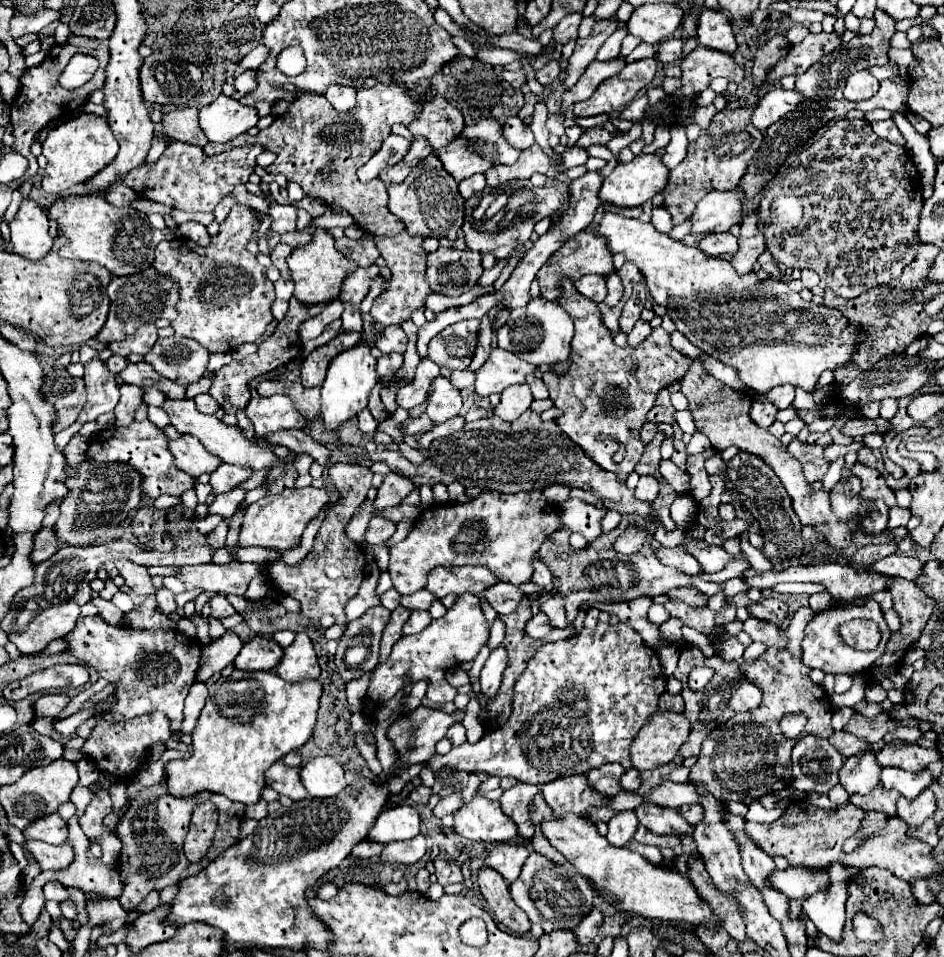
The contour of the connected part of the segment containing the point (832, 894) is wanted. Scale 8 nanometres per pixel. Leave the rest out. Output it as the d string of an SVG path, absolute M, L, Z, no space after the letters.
M832 863L828 869L832 869L832 881L836 881L836 885L832 885L832 889L826 889L824 893L816 893L812 897L808 897L802 903L802 911L806 911L806 915L810 917L810 921L816 925L816 929L828 937L830 941L838 941L842 939L842 929L844 929L844 903L846 903L846 889L844 885L840 885L840 881L844 881L844 877L848 877L844 865L840 863Z

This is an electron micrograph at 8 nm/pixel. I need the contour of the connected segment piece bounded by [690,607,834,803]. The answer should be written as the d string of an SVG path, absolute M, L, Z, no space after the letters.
M800 607L790 619L790 625L786 629L780 629L780 637L786 639L784 649L774 645L774 647L768 647L760 659L740 661L742 673L746 673L748 679L756 681L762 687L762 693L764 693L762 705L752 713L752 717L746 717L746 713L734 715L734 723L730 725L732 737L728 737L728 741L720 739L720 725L718 725L704 739L702 751L694 767L690 769L690 781L694 785L704 785L722 803L744 801L746 797L758 799L760 795L766 795L790 785L790 765L786 757L788 751L780 749L780 743L788 741L780 729L780 719L786 713L804 713L808 717L806 727L810 727L810 733L816 737L828 739L834 733L830 725L832 705L826 693L816 683L812 683L808 675L810 667L806 667L800 661L804 627L812 617L814 617L814 611L810 607Z

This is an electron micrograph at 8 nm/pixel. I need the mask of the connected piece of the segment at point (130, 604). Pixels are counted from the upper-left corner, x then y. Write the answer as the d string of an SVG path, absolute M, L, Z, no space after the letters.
M118 591L118 593L112 597L112 603L114 603L124 615L128 615L128 613L134 609L134 601L132 601L132 597L126 595L126 593L122 593L122 591Z

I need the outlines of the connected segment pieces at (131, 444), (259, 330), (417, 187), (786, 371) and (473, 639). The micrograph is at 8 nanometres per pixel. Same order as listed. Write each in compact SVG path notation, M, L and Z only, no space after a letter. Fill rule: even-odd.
M134 421L128 427L112 427L104 437L98 437L90 443L88 451L86 451L86 459L90 461L98 461L98 463L110 463L110 461L122 461L122 463L130 463L132 467L136 467L142 477L144 477L144 493L152 499L160 497L160 495L174 495L180 497L186 489L194 487L194 479L190 475L186 475L184 471L176 469L174 465L174 457L168 449L168 439L162 433L162 429L158 429L154 423L150 421Z
M234 205L226 221L220 223L220 235L208 247L200 247L184 237L156 245L152 265L180 283L178 317L172 321L172 327L178 335L192 337L210 353L232 353L238 345L258 341L274 319L270 313L270 305L276 299L274 285L266 277L266 267L246 251L246 243L258 227L260 221L250 207Z
M434 153L422 159L420 165L416 165L416 169L412 169L412 173L402 183L390 183L388 195L390 211L406 223L406 229L412 235L438 237L450 241L458 237L464 215L464 199L458 193L456 179L450 177L450 173L442 167L442 161Z
M606 213L598 233L608 239L608 249L612 253L624 253L626 259L642 271L652 299L668 309L668 315L674 321L676 329L706 355L718 359L724 365L736 367L740 379L754 391L768 393L772 387L784 383L802 387L804 391L814 391L820 373L826 369L834 371L844 367L856 353L860 339L868 335L868 331L862 325L850 325L850 321L840 311L830 309L826 305L808 303L802 297L798 297L798 293L782 287L782 281L772 281L772 277L758 279L754 271L738 275L738 271L728 261L720 257L706 257L698 247L688 247L682 241L676 241L670 235L656 231L652 223L642 223L638 219L626 219L616 213ZM822 329L828 331L826 343L798 347L796 339L812 337L816 333L822 333Z
M464 593L458 597L454 607L448 609L444 617L434 619L422 633L404 635L400 641L394 643L388 661L374 669L366 695L378 703L388 701L390 697L394 697L394 693L398 693L404 677L410 675L412 681L418 681L418 679L430 681L426 695L432 697L432 701L452 701L456 695L456 689L444 681L446 671L460 663L472 661L478 655L478 651L484 645L488 645L488 639L490 639L490 629L480 609L480 599L476 595Z

